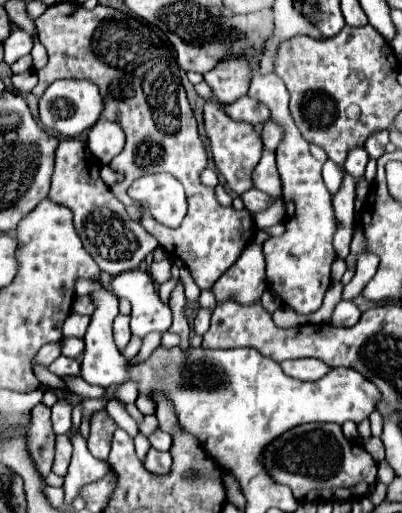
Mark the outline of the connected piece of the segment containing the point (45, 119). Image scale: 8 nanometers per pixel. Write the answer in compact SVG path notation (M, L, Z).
M55 80L45 94L39 98L39 120L45 130L61 134L63 138L77 138L85 130L89 130L103 110L103 98L99 96L99 88L87 80Z

